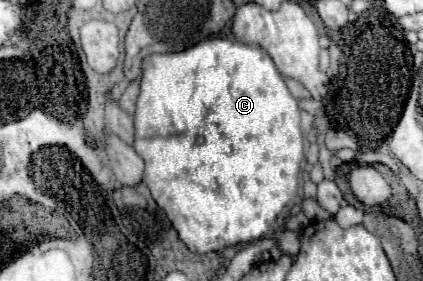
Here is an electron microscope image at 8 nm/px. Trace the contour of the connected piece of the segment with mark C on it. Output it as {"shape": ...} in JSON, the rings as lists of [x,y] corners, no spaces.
{"shape":[[[204,39],[184,51],[178,53],[154,53],[146,55],[142,59],[142,77],[140,77],[140,95],[136,101],[136,113],[134,113],[134,127],[136,127],[136,141],[134,149],[144,159],[146,171],[144,171],[144,183],[150,189],[154,201],[164,209],[170,223],[178,231],[180,239],[186,243],[186,247],[194,253],[208,253],[208,251],[220,251],[230,245],[248,243],[262,239],[268,235],[272,225],[276,223],[282,209],[288,205],[288,201],[294,197],[298,189],[298,171],[302,163],[302,133],[300,133],[300,107],[298,101],[290,95],[280,71],[276,69],[272,57],[256,47],[246,45],[230,39]]]}

